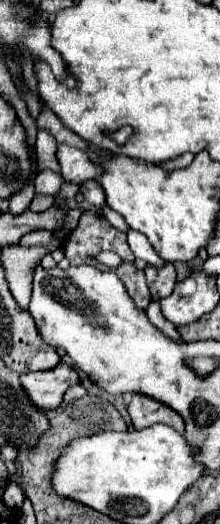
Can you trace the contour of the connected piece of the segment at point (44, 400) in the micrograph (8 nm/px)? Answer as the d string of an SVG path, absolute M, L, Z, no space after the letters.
M59 363L49 371L21 375L21 383L25 385L25 391L29 393L29 397L33 397L33 403L37 407L57 409L63 403L65 391L69 387L81 385L81 379L71 365Z

